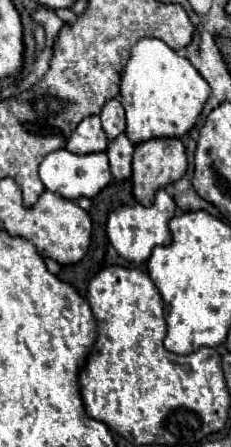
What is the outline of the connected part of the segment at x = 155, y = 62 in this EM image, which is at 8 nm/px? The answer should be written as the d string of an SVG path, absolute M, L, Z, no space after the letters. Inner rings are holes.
M141 38L129 48L129 58L127 64L123 66L121 74L121 92L119 92L119 102L125 108L127 116L127 138L133 144L151 140L151 138L181 138L185 132L189 132L209 98L209 84L203 80L203 76L193 68L193 64L183 58L179 52L169 48L163 40L159 38Z

